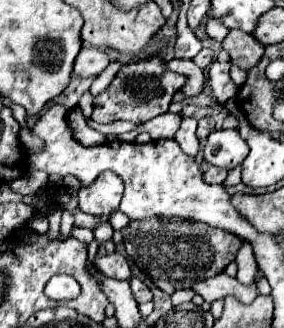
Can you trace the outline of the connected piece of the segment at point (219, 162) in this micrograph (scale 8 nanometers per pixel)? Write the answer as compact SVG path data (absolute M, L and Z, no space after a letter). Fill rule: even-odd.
M237 130L211 132L203 148L203 160L225 170L233 170L235 166L239 166L247 158L247 154L249 146Z

